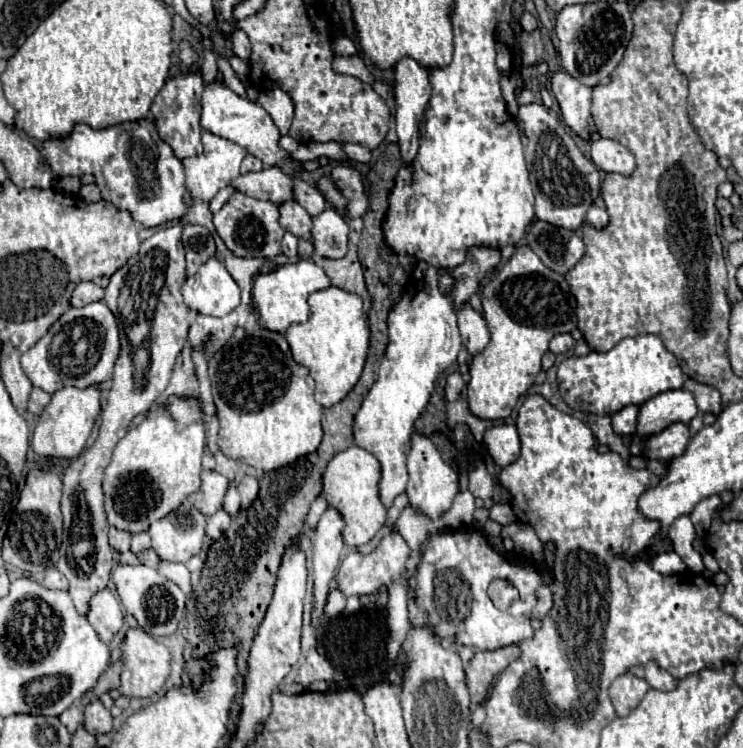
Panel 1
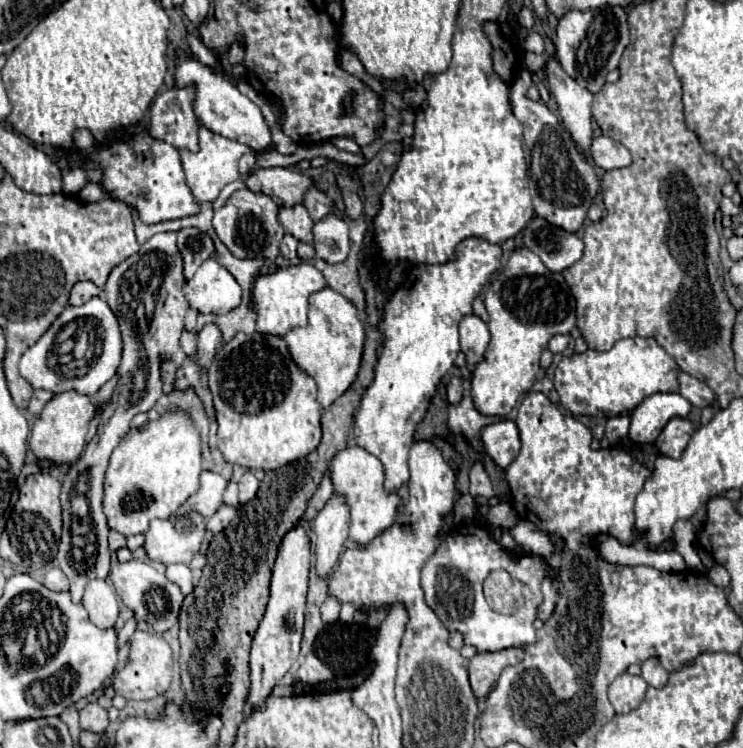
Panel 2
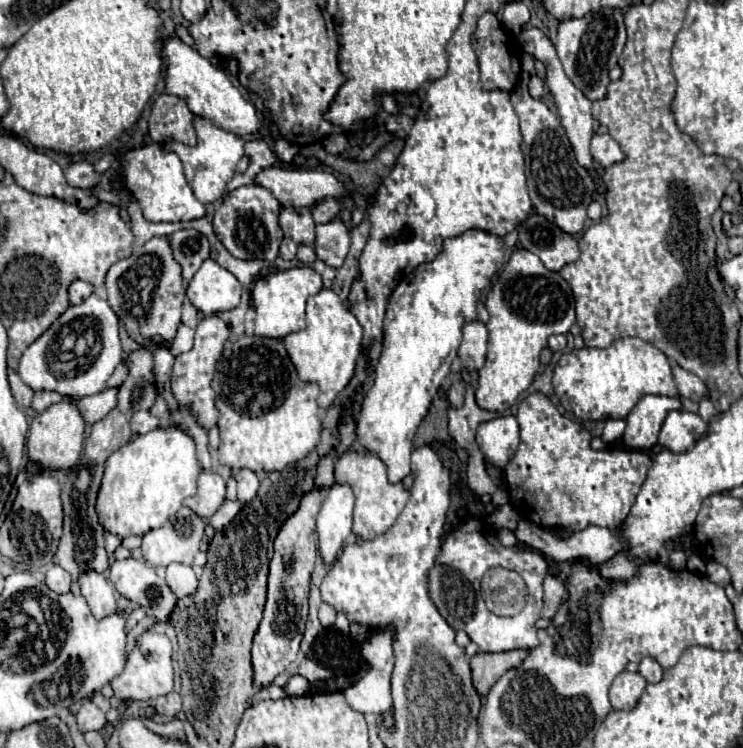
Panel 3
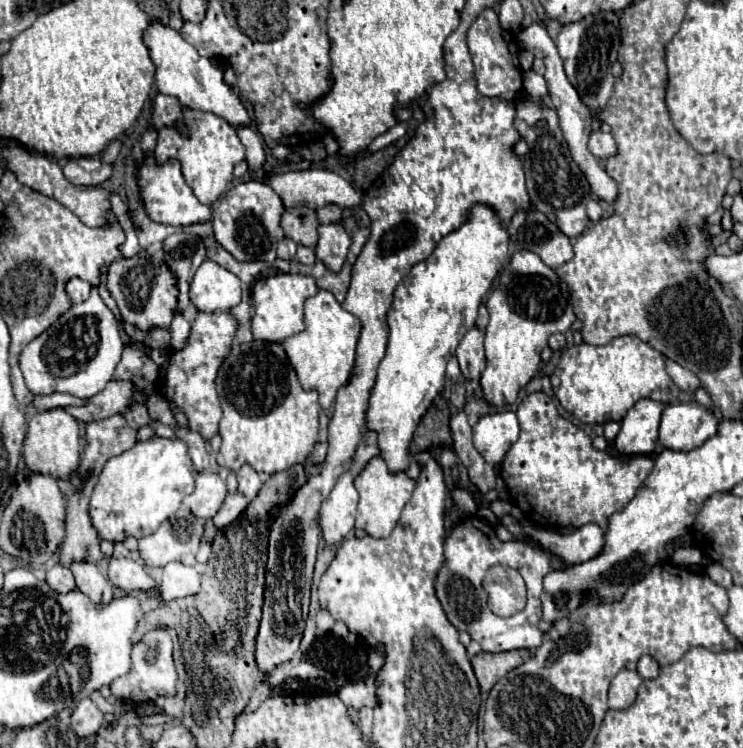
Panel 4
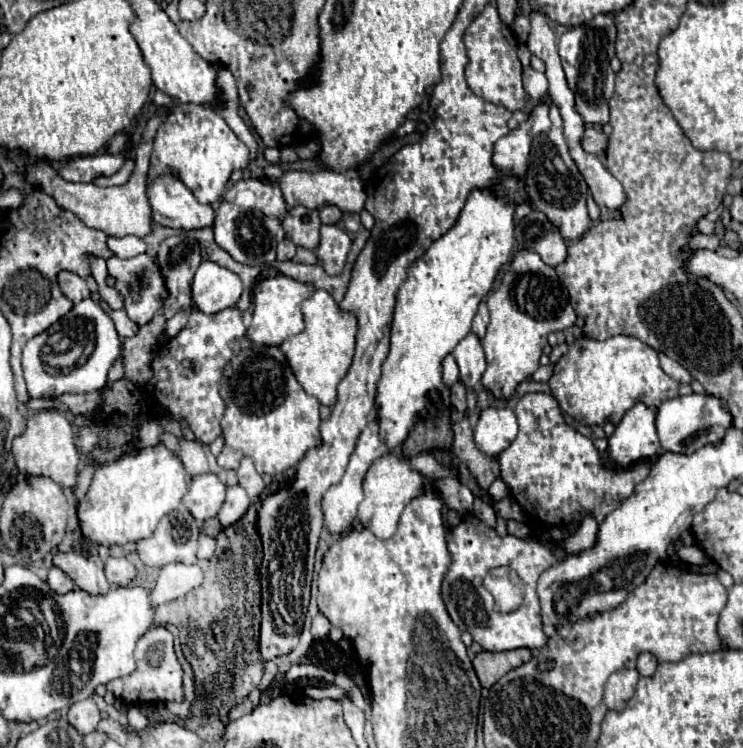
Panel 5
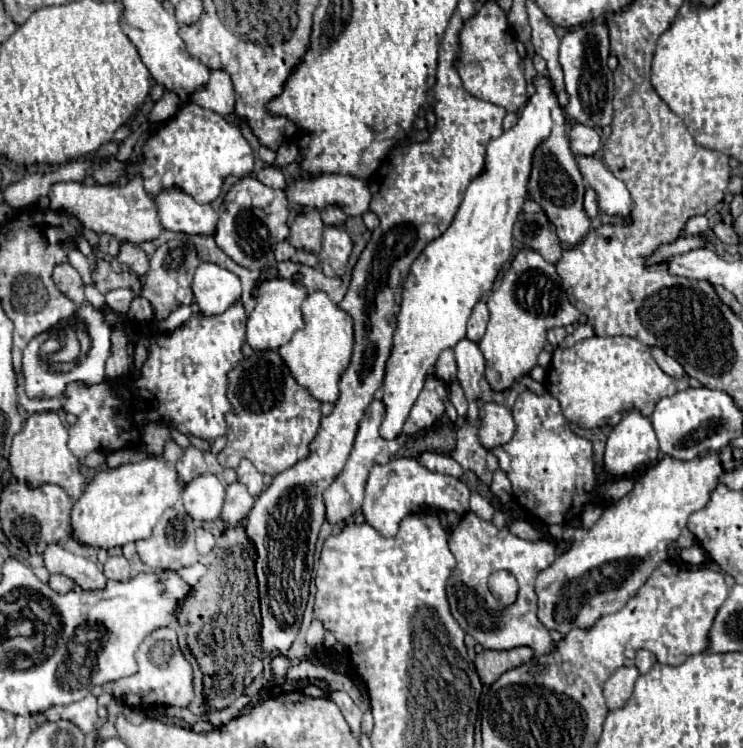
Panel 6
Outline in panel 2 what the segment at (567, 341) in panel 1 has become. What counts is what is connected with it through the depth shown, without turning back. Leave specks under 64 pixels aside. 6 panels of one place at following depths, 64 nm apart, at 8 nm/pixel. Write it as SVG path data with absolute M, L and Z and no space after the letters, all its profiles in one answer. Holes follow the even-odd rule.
M558 334L558 336L554 336L554 338L550 340L548 348L550 348L554 354L556 354L556 352L564 352L566 346L568 346L568 342L570 342L570 334Z

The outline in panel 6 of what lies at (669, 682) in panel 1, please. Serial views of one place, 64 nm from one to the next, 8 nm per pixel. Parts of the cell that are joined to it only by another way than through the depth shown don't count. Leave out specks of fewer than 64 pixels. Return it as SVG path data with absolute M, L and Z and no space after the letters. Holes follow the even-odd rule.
M638 650L638 654L636 654L636 668L640 670L640 674L646 674L654 666L654 662L656 662L656 658L648 650Z

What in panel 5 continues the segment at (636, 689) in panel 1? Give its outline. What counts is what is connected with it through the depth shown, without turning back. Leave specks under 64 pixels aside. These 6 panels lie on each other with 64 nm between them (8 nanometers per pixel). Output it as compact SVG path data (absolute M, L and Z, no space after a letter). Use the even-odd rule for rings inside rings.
M622 668L618 672L614 672L608 682L606 682L606 690L604 690L604 702L610 710L622 710L628 700L632 698L632 694L636 692L636 682L638 682L638 672L630 670L630 668Z

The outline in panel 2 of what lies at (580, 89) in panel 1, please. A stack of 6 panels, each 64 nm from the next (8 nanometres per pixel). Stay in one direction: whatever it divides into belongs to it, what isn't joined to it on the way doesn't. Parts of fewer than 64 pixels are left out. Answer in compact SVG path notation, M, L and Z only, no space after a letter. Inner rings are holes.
M548 60L546 76L550 94L558 102L562 124L572 134L576 146L588 150L592 142L592 92L584 90L574 78L568 78L568 74L556 66L556 60Z

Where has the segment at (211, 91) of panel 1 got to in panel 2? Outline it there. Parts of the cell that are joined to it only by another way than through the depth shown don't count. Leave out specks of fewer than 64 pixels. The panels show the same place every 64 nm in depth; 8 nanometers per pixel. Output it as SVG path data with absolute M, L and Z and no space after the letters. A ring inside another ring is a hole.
M180 54L178 66L176 66L176 86L188 86L188 84L198 86L194 112L198 116L198 122L204 128L220 136L226 136L230 140L236 140L240 144L246 144L258 154L262 154L266 148L272 148L272 130L262 110L254 102L250 102L246 96L242 96L238 88L234 88L222 74L216 74L214 70L200 64L198 60L192 60L188 54Z

